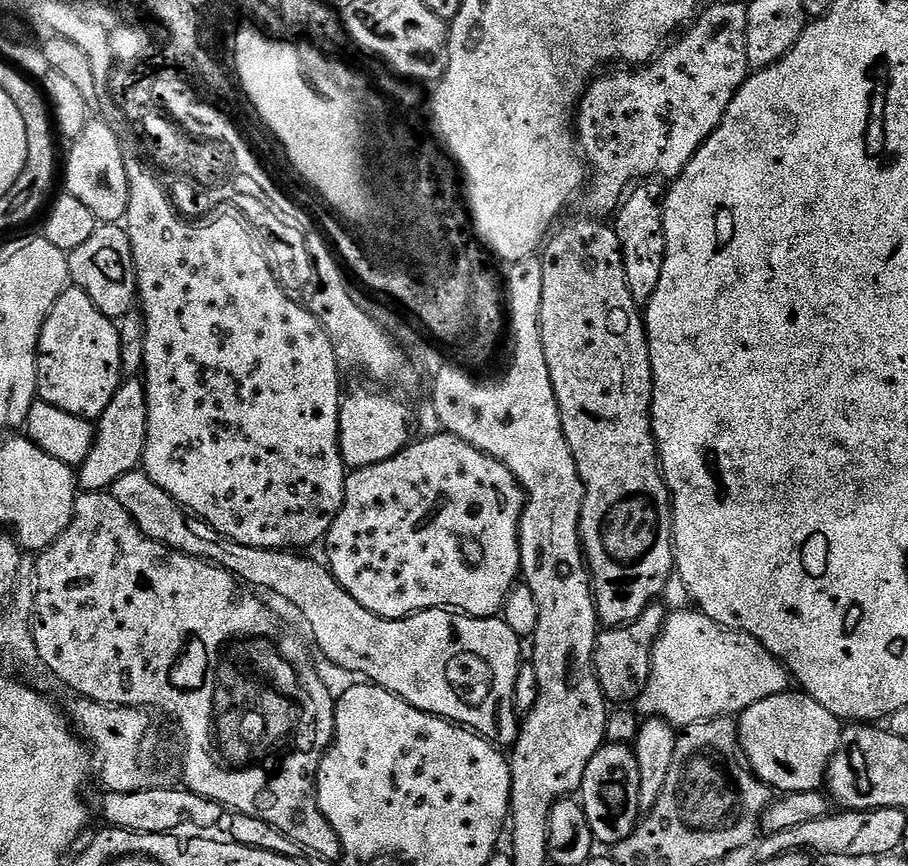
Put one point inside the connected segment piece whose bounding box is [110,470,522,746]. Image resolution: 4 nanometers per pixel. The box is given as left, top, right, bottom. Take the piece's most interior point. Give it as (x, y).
(463, 668)

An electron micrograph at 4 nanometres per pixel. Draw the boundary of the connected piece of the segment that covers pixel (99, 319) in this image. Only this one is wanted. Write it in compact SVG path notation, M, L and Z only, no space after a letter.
M69 286L54 302L50 314L40 331L40 346L36 358L36 390L39 399L50 406L58 406L58 410L66 410L66 414L81 416L83 420L93 422L110 406L114 394L122 383L120 371L120 351L118 350L118 330L113 317L102 314L94 302L81 288Z

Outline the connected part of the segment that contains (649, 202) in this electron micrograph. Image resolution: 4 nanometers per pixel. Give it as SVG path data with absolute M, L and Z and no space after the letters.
M640 182L625 195L621 205L614 213L614 227L618 234L620 253L626 272L626 286L630 286L630 294L638 306L646 306L650 298L654 298L654 290L658 290L658 278L662 278L662 266L666 254L666 238L664 237L664 209L662 201L665 189L659 188L656 182Z

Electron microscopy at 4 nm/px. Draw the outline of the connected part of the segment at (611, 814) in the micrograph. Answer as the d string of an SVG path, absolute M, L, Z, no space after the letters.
M605 743L596 751L594 758L590 758L590 766L586 766L578 799L584 807L594 838L601 845L614 846L630 838L632 829L642 816L638 802L638 758L635 751L627 743Z

